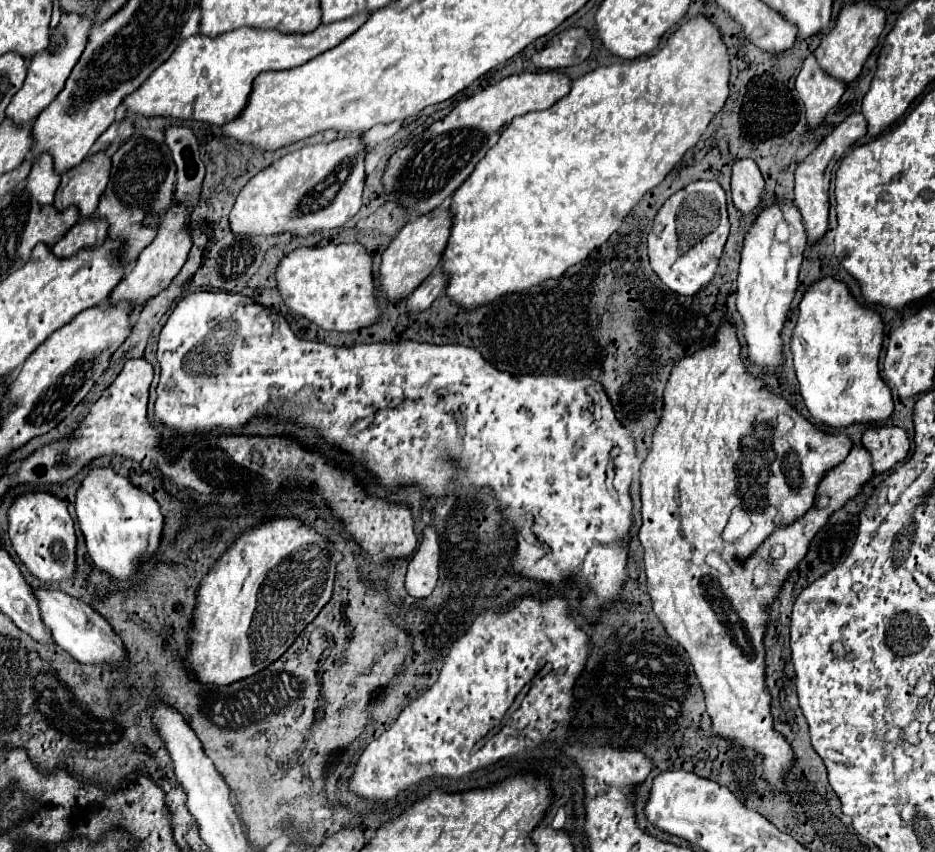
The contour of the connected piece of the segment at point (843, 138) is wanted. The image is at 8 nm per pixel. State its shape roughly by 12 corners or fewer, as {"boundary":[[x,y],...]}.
{"boundary":[[852,114],[798,164],[794,202],[806,240],[828,230],[834,164],[864,134]]}

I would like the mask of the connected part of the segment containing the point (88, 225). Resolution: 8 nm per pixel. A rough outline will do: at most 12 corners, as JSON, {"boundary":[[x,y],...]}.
{"boundary":[[80,220],[52,252],[58,258],[99,246],[108,236],[106,220]]}

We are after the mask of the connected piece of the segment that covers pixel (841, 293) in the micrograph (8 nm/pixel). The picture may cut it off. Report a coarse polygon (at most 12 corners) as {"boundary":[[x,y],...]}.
{"boundary":[[848,288],[806,290],[800,394],[830,428],[888,420],[884,324]]}

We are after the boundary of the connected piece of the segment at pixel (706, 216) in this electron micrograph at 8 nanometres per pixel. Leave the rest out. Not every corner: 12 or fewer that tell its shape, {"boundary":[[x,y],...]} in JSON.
{"boundary":[[692,182],[658,210],[650,266],[694,296],[716,276],[730,220],[722,186]]}

